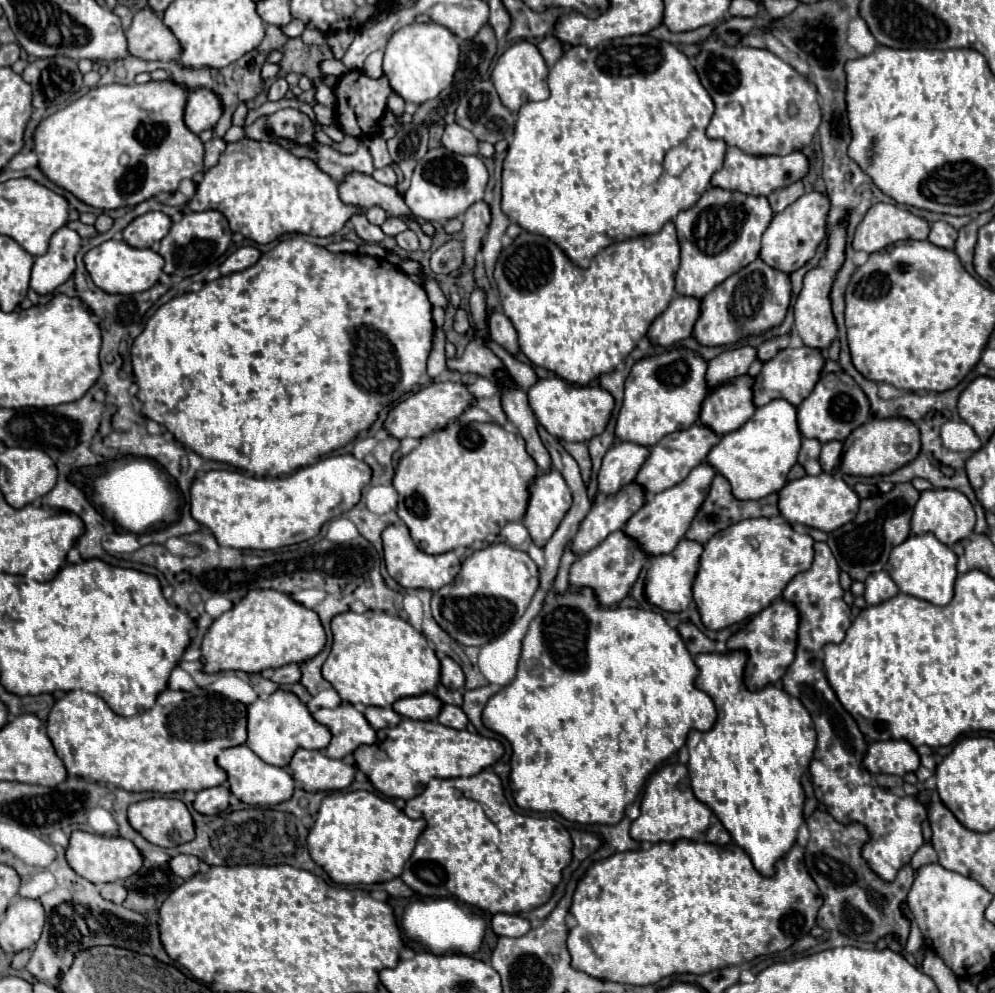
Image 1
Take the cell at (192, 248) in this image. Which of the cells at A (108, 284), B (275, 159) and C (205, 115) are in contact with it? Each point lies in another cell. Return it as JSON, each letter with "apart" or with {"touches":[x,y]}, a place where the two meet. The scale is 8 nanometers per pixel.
{"A":{"touches":[161,257]},"B":{"touches":[217,211]},"C":"apart"}

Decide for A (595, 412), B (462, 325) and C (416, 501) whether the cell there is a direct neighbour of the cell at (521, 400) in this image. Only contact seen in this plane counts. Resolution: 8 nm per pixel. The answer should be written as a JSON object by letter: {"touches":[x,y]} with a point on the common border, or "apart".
{"A":{"touches":[531,408]},"B":"apart","C":{"touches":[526,449]}}

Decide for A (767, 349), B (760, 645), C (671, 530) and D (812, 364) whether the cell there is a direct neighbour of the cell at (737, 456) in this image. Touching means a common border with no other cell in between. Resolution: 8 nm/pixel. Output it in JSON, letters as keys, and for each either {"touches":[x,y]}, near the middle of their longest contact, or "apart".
{"A":"apart","B":"apart","C":{"touches":[711,467]},"D":{"touches":[776,399]}}

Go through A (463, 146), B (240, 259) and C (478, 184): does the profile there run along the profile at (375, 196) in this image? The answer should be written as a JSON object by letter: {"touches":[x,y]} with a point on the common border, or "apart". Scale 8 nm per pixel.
{"A":"apart","B":"apart","C":{"touches":[415,213]}}

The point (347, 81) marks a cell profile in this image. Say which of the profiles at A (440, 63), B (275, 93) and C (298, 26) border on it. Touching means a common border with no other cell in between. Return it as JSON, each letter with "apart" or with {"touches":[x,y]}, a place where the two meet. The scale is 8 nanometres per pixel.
{"A":{"touches":[389,82]},"B":"apart","C":"apart"}

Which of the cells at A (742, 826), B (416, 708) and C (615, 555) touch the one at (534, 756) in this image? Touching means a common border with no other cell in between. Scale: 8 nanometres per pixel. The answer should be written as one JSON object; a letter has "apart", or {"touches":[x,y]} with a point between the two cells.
{"A":{"touches":[707,695]},"B":"apart","C":{"touches":[593,595]}}

